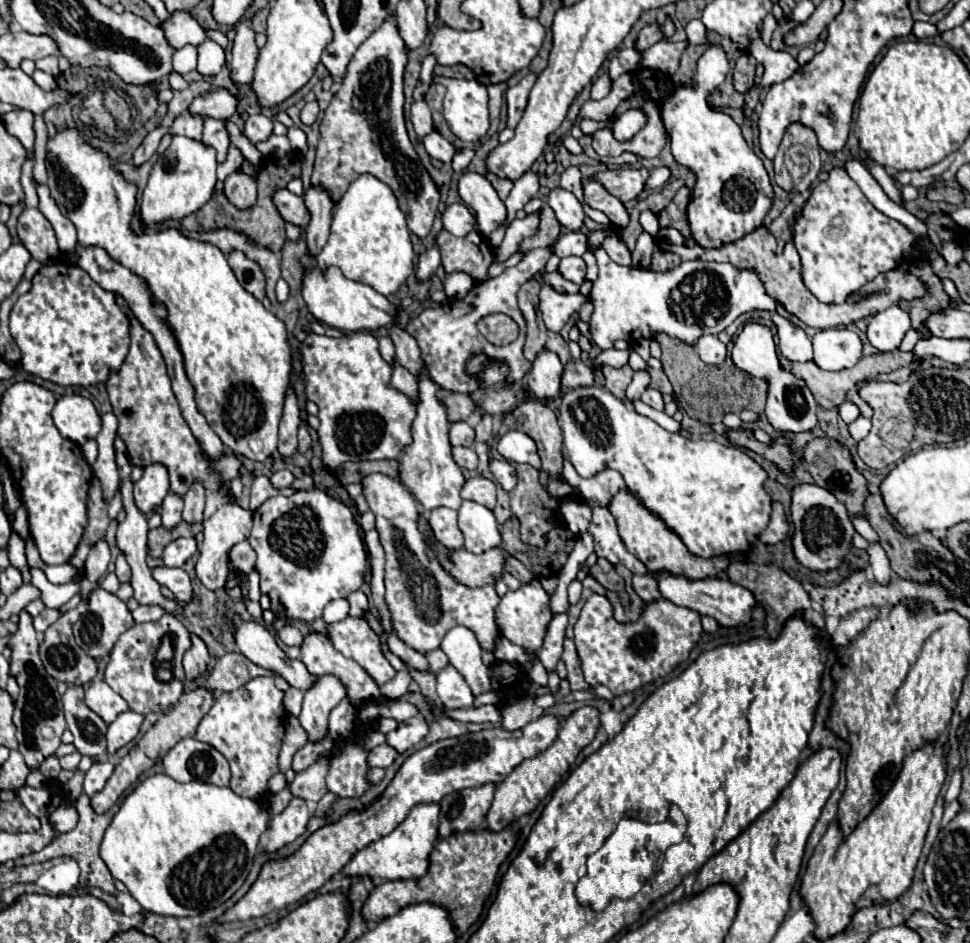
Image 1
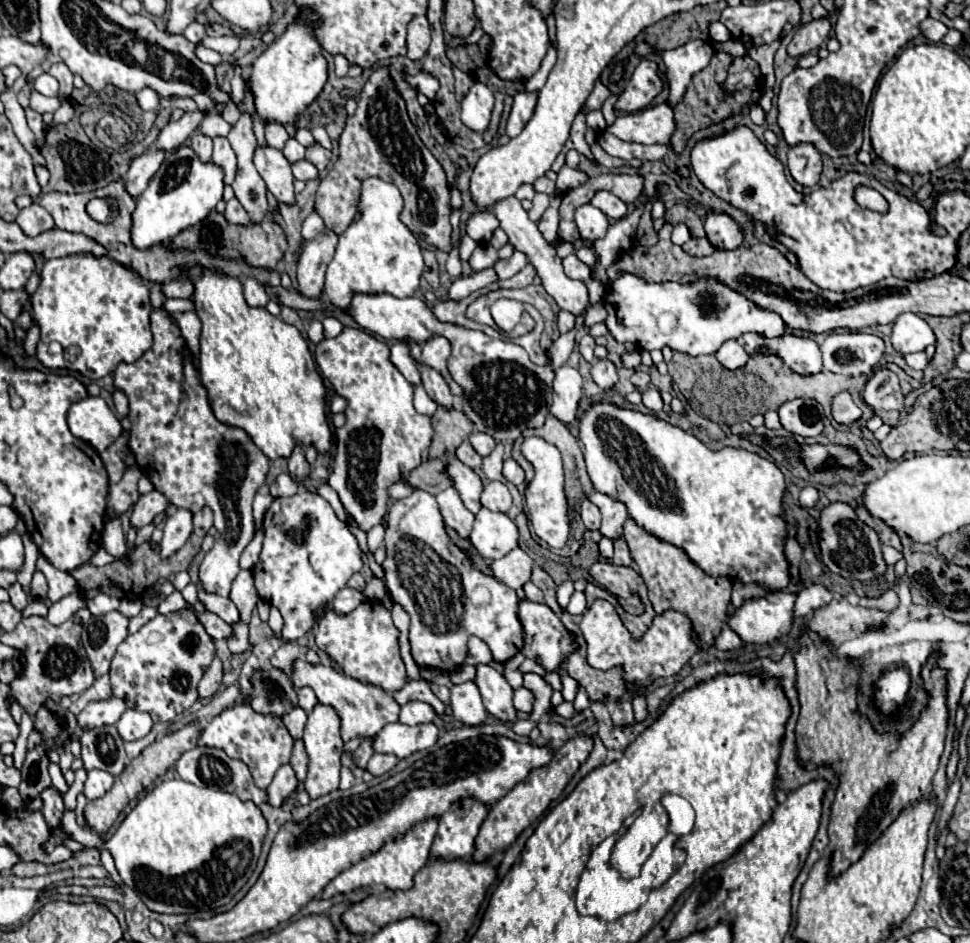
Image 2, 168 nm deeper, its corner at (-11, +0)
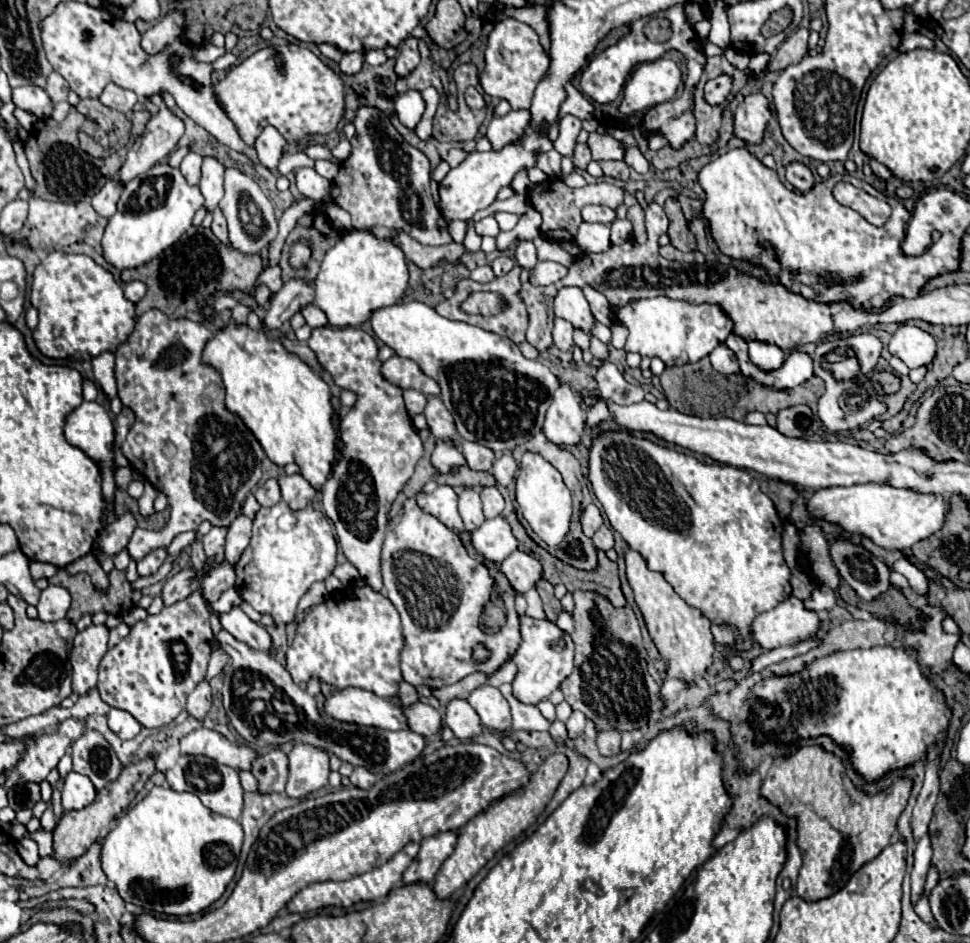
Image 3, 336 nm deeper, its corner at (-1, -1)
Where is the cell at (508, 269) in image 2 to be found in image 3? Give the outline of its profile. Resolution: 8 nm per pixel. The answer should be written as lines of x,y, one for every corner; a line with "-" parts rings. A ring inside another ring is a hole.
484,264
484,266
478,266
478,268
472,272
472,276
470,276
470,278
472,278
472,280
476,280
476,282
486,284
486,282
494,280
494,272
492,272
492,268
490,268
488,264

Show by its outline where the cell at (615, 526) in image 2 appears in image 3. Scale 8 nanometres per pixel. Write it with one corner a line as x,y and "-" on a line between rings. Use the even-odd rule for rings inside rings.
602,526
596,534
594,534
594,544
596,544
596,548
598,550
610,550
610,548
614,548
614,536
612,536
612,532
610,532
610,528
608,526

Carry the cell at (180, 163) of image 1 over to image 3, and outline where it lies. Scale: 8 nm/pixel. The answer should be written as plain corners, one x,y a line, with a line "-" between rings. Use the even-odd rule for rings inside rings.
166,162
152,166
146,174
124,186
118,210
106,224
102,256
106,256
106,262
118,270
140,268
180,240
180,236
192,226
192,218
202,204
200,188
190,186
178,168
170,168

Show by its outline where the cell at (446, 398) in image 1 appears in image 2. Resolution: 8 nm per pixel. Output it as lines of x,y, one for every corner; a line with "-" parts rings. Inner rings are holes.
438,407
438,411
432,415
432,427
436,435
430,447
430,457
442,457
444,451
456,449
468,437
474,423
468,419
468,415
464,415
464,411
454,407

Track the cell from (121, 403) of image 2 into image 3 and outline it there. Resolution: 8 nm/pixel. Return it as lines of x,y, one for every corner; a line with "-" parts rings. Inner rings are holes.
102,352
102,356
94,356
92,360
94,380
102,386
108,398
116,396
116,380
114,380
114,352

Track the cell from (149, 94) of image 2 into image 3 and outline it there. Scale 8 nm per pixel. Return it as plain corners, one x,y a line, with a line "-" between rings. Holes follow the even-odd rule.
108,84
104,90
102,90
102,96
100,96
100,102
106,104
108,108
114,108
114,110
120,110
129,118
133,114
134,104
138,102
138,96
126,88
118,88
116,84

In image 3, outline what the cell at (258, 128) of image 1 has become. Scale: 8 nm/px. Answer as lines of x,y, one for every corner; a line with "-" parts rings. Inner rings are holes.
266,126
262,130
262,134
256,138
254,148
256,148
260,164
274,172
278,162
280,162
280,158
282,158
282,154
284,154
286,140
284,140
284,136
274,126

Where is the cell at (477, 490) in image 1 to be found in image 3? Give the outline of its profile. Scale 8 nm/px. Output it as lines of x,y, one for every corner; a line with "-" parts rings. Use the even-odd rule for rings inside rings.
482,488
480,490
480,498
482,498
482,506
484,506
484,516
486,518
496,518
502,514
504,510
504,498
498,492
498,488

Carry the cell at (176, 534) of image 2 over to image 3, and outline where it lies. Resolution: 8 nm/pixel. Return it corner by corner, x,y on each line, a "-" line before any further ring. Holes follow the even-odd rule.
158,548
158,550
150,552
144,560
138,562
138,574
140,576
152,576
152,574
156,574
164,560
166,560
166,550
164,548

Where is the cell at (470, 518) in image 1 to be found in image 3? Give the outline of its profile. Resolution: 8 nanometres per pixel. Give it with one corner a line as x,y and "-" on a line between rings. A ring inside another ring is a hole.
502,516
486,520
476,532
472,532
472,544
480,554
496,564
518,550
518,540
514,538
510,524

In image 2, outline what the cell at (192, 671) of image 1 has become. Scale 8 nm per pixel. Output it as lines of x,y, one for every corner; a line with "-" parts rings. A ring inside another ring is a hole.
214,655
210,667
204,671
204,675
198,683
200,697
212,697
218,691
220,683
222,683
222,661
218,659
218,655

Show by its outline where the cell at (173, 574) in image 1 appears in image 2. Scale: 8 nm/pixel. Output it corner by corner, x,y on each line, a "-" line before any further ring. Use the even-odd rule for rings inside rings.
198,587
198,601
212,613
216,613
220,619
224,619
226,623
236,623
238,621
238,609
236,605
220,595
212,595
208,591
204,591
202,587

